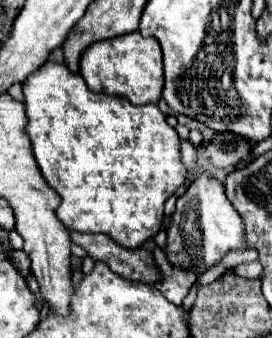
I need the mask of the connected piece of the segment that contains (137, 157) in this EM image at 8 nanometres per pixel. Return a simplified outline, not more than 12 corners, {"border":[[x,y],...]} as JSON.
{"border":[[45,62],[25,130],[55,214],[137,248],[185,182],[159,106]]}

